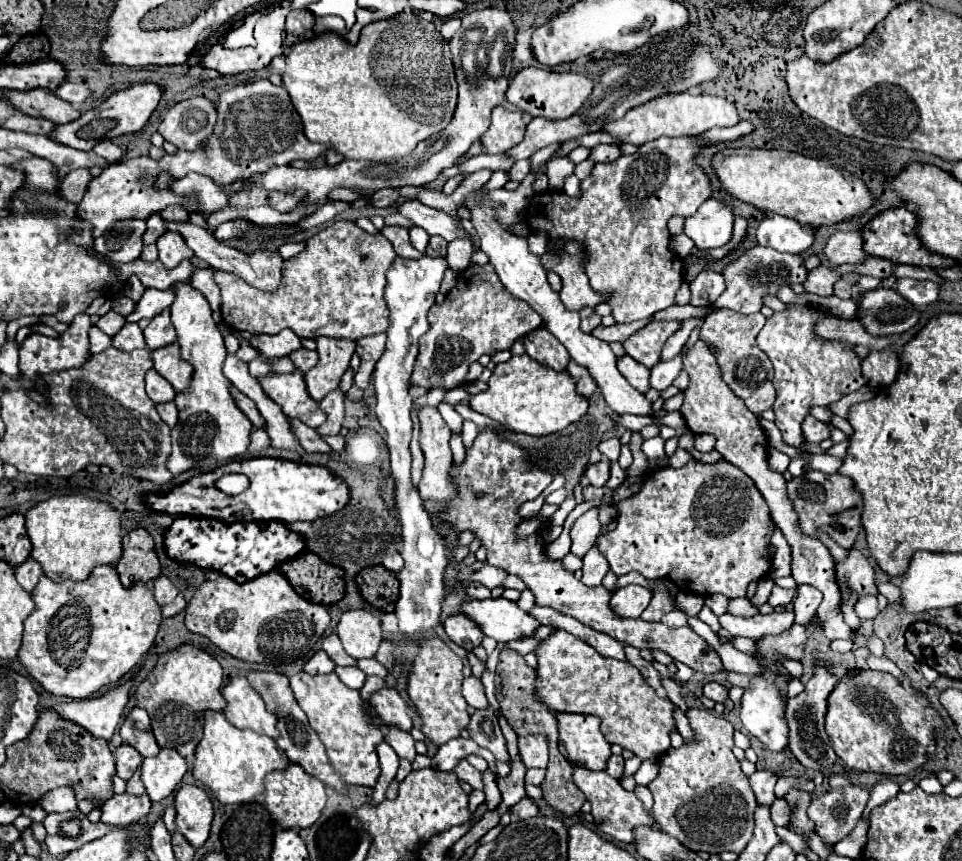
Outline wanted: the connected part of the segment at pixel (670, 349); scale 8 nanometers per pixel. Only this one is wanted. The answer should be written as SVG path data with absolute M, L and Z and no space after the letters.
M688 319L688 321L682 321L682 329L680 329L678 333L674 333L674 337L670 337L670 339L664 343L660 361L670 361L670 359L674 359L674 357L680 353L682 345L688 341L688 337L690 337L690 333L692 333L692 329L696 327L698 321L702 321L702 319Z

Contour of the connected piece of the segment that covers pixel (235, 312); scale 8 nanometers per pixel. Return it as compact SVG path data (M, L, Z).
M338 221L320 233L312 235L306 243L306 249L284 261L282 265L282 283L276 291L260 291L234 273L214 271L214 281L220 287L222 295L222 319L230 329L248 331L248 333L266 333L276 335L282 329L292 329L298 337L316 339L316 337L334 337L334 339L360 339L366 335L382 333L388 329L388 313L384 301L386 287L386 269L396 257L390 241L384 235L370 235L362 231L354 221Z

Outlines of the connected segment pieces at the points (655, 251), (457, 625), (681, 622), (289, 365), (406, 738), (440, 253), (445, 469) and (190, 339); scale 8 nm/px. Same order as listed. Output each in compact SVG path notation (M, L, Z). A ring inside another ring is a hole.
M660 137L660 139L654 139L654 141L648 141L644 145L640 145L640 149L634 153L634 155L622 155L620 159L612 161L612 163L598 163L592 171L592 175L588 179L582 181L582 195L572 199L568 197L564 191L548 191L548 193L542 193L542 195L536 195L530 203L530 209L526 213L526 221L530 225L530 229L542 229L550 235L550 243L548 243L548 249L552 249L554 245L562 243L564 239L572 239L576 243L580 243L580 247L586 251L586 261L584 261L584 269L586 269L586 275L590 279L590 285L592 289L600 291L600 293L608 293L608 303L612 307L612 315L616 319L616 323L628 323L628 321L636 321L636 319L652 319L654 313L662 311L662 309L668 309L670 305L674 305L674 295L682 283L682 261L680 257L676 257L670 249L668 249L668 241L670 241L670 233L668 233L668 219L672 215L682 215L682 217L688 217L688 215L694 215L698 211L698 207L712 195L712 183L704 171L704 167L696 161L700 151L704 147L708 147L710 143L704 141L704 139L696 139L696 137L676 137L676 139L668 139L668 137Z
M450 615L444 619L442 625L444 625L448 639L466 651L472 651L476 645L480 645L480 641L484 637L480 633L480 629L474 625L474 621L466 619L462 615Z
M674 609L674 611L670 611L670 613L666 613L666 615L662 617L662 623L668 625L668 627L684 627L684 625L686 625L686 619L688 619L688 617L686 617L682 611Z
M288 356L280 358L263 357L263 360L272 366L277 373L294 373L294 371L298 371L298 369L296 369L296 365L292 363Z
M388 727L386 729L386 743L390 743L394 747L394 751L398 753L400 759L408 759L410 763L416 757L416 749L414 749L414 739L410 733L398 729L398 727Z
M430 237L428 241L428 247L426 247L426 255L432 255L432 257L444 257L446 255L446 241L442 237Z
M420 407L418 409L418 419L420 419L420 447L424 451L426 457L426 465L424 465L424 473L422 473L422 481L418 485L422 499L436 499L436 501L448 501L450 497L456 497L456 489L454 489L454 481L450 477L450 465L452 465L452 451L450 451L450 427L446 425L446 421L442 419L440 411L436 407Z
M176 283L176 299L170 305L172 323L178 333L178 345L182 359L194 367L190 385L176 393L174 403L180 411L180 419L172 429L172 453L168 457L168 469L172 475L180 475L194 465L222 465L240 455L240 441L244 439L244 453L250 445L250 419L236 407L230 395L230 381L222 367L226 359L224 337L218 331L208 301L192 289L190 283Z

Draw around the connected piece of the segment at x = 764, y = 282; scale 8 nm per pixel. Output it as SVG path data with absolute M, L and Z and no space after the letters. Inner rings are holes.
M754 247L750 251L746 251L744 255L740 255L734 263L730 263L724 269L724 279L726 279L726 291L712 303L714 307L722 307L722 309L732 309L744 315L750 313L758 313L762 309L762 297L768 293L776 293L782 285L790 285L790 283L804 283L808 269L804 267L804 259L800 255L786 255L786 253L778 253L770 247Z

